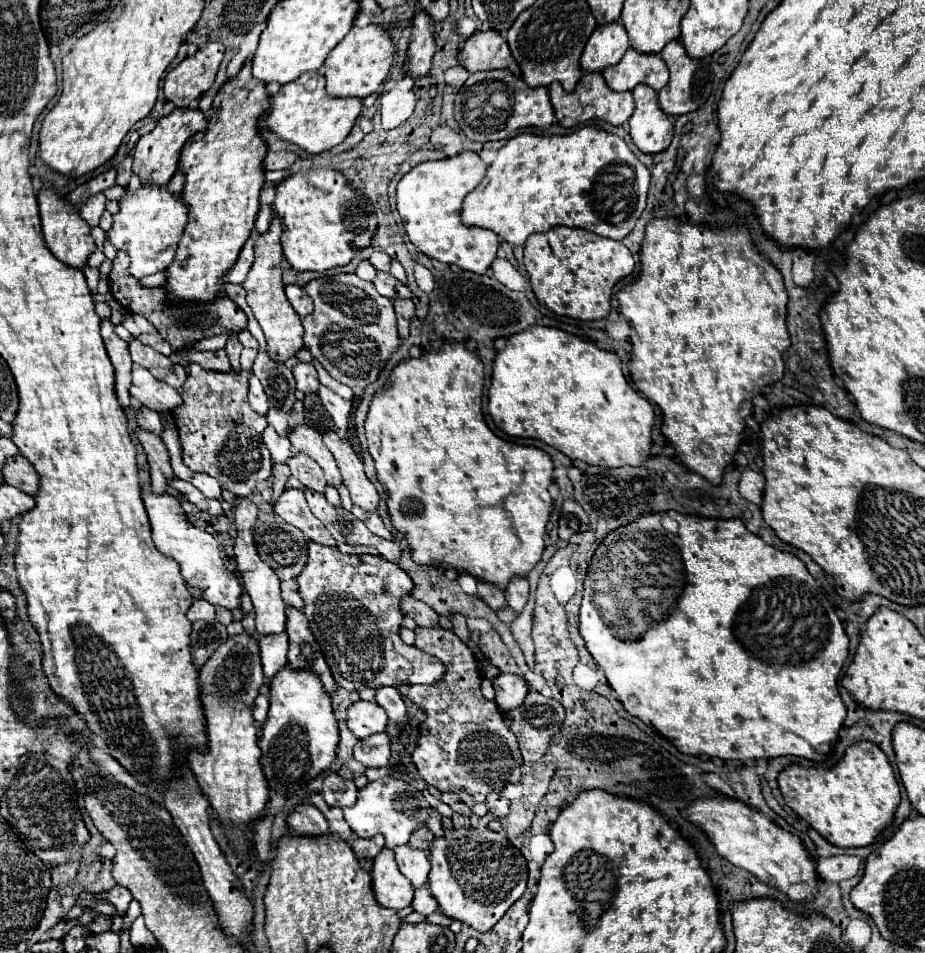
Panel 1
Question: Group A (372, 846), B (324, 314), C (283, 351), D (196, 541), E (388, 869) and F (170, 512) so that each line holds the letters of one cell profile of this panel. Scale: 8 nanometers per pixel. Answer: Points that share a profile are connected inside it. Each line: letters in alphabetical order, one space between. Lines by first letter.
A
B
C
D F
E

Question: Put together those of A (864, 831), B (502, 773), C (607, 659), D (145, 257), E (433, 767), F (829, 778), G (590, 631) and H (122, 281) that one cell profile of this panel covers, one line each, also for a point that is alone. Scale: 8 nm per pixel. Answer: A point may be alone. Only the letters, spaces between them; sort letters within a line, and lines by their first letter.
A F
B E
C G
D
H

